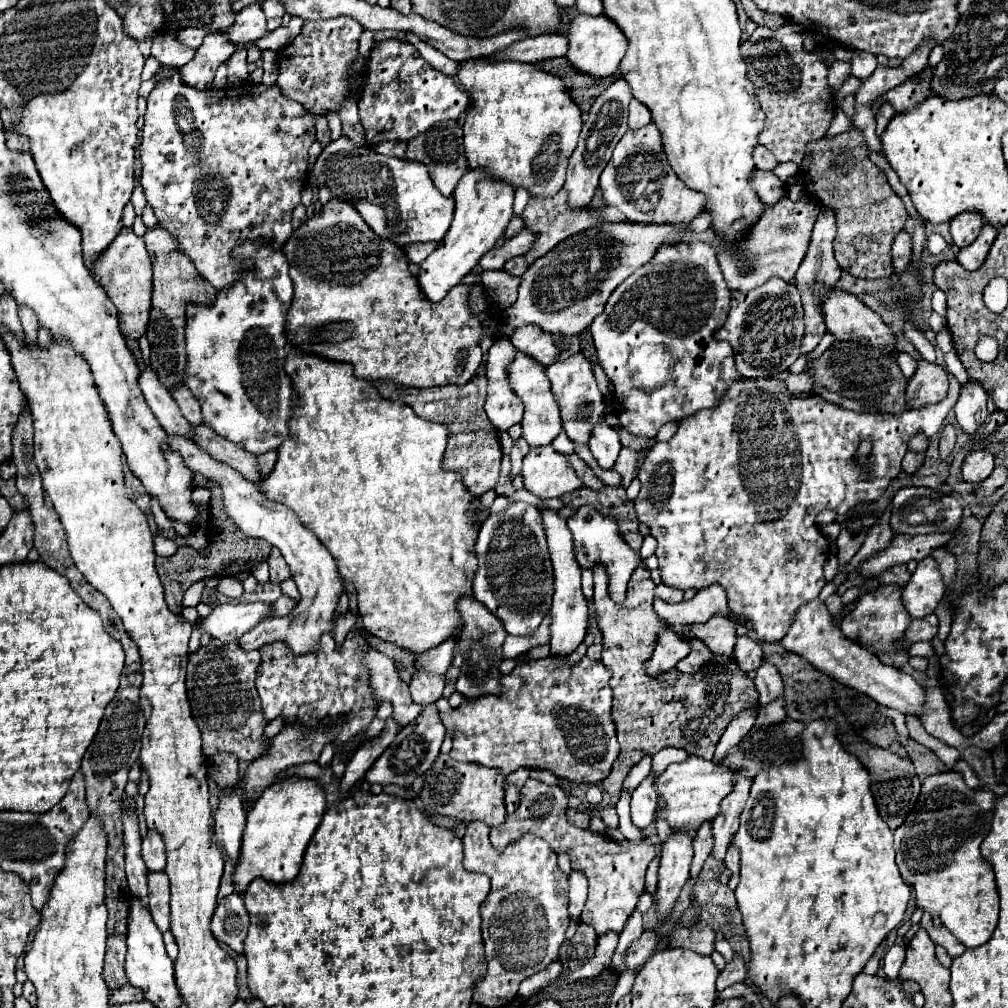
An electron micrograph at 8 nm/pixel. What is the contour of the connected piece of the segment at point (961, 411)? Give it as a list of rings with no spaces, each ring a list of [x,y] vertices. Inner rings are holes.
[[[969,382],[963,386],[961,396],[955,404],[957,424],[965,434],[975,434],[987,422],[987,394],[977,382]]]

